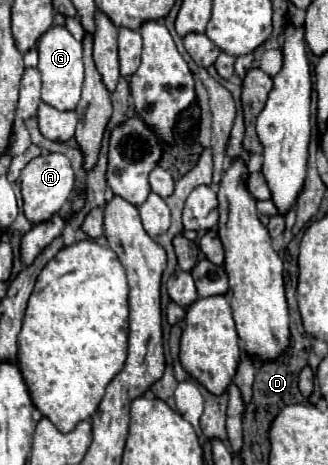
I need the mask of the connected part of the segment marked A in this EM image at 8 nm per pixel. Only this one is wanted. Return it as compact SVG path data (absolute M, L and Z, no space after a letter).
M48 153L34 157L20 173L20 189L22 189L26 219L32 221L34 225L48 221L62 209L62 205L70 199L74 191L74 171L68 157L62 153Z

